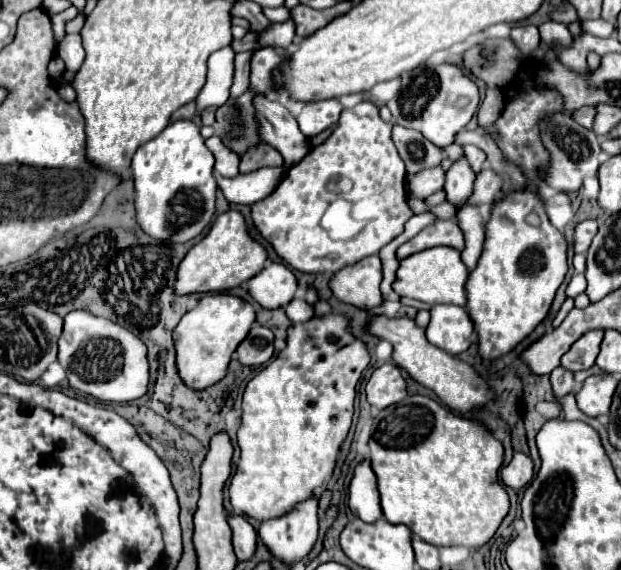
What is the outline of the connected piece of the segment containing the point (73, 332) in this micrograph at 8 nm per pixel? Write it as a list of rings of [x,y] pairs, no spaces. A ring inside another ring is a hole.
[[[72,311],[64,317],[64,331],[58,339],[58,363],[66,369],[70,387],[100,401],[134,401],[140,399],[148,387],[146,345],[126,327],[90,315],[88,311]]]

